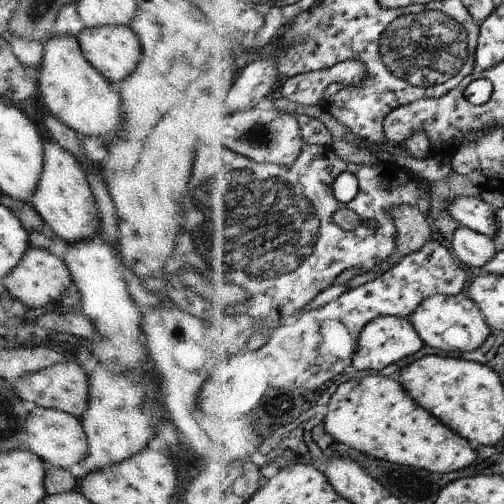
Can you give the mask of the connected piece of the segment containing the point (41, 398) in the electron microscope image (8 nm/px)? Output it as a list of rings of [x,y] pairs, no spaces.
[[[64,360],[33,372],[28,376],[21,376],[13,380],[12,386],[16,396],[19,396],[30,407],[44,407],[58,409],[73,414],[79,419],[87,409],[88,404],[88,380],[86,372],[76,362],[64,362]]]

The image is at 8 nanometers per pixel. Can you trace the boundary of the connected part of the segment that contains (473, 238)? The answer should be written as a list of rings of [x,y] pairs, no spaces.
[[[460,226],[455,231],[451,247],[467,267],[481,269],[494,254],[496,244],[489,236]]]

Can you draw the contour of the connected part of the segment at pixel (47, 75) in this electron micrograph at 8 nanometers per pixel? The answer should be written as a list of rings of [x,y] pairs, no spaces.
[[[51,34],[43,42],[43,55],[38,68],[38,90],[42,104],[50,110],[58,120],[67,124],[74,132],[82,135],[95,136],[112,140],[116,132],[122,128],[122,120],[118,116],[118,94],[114,84],[110,84],[87,60],[76,37]]]

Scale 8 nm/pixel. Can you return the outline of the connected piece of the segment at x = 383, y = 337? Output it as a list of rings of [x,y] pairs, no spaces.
[[[383,316],[373,320],[362,333],[354,366],[358,370],[384,370],[390,364],[396,364],[396,362],[402,362],[406,358],[416,356],[426,345],[426,341],[410,318]]]

